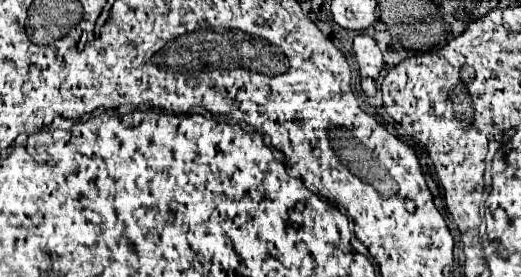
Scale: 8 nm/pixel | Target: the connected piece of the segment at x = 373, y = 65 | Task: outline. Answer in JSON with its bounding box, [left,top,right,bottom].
[353,35,383,97]

